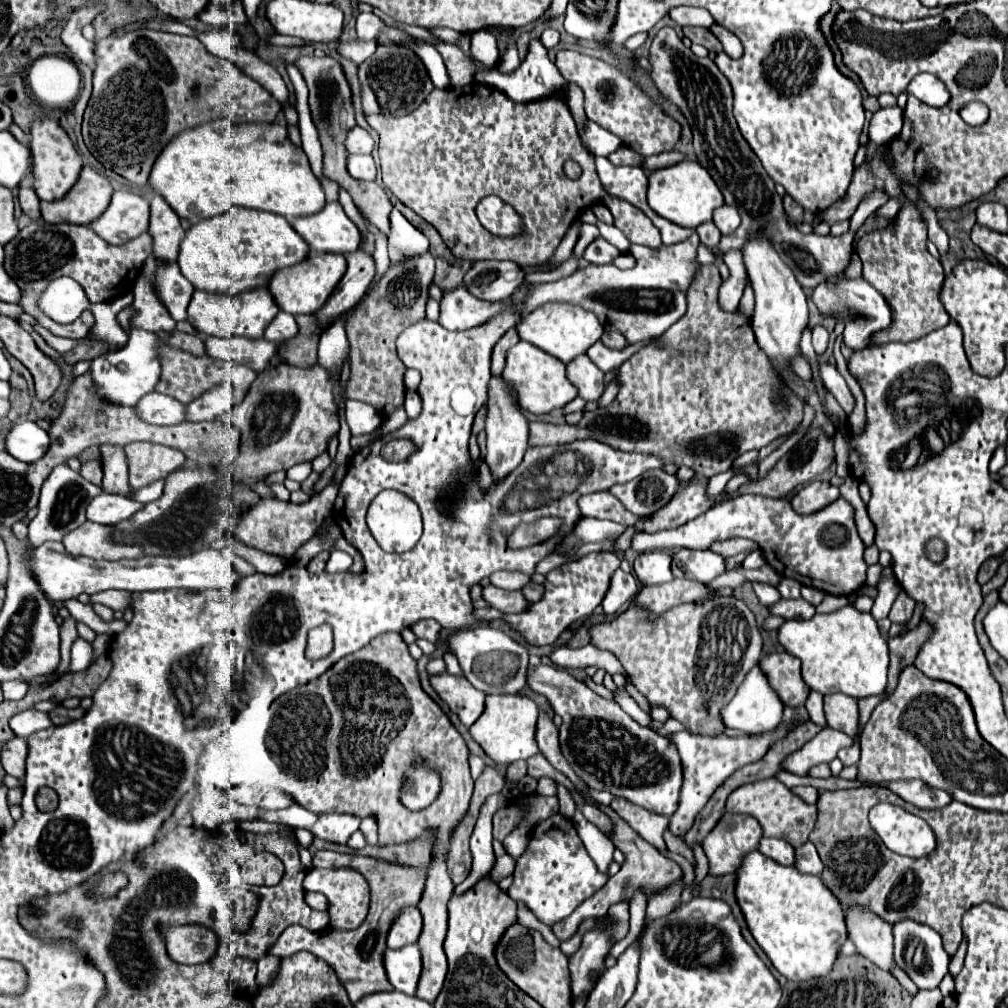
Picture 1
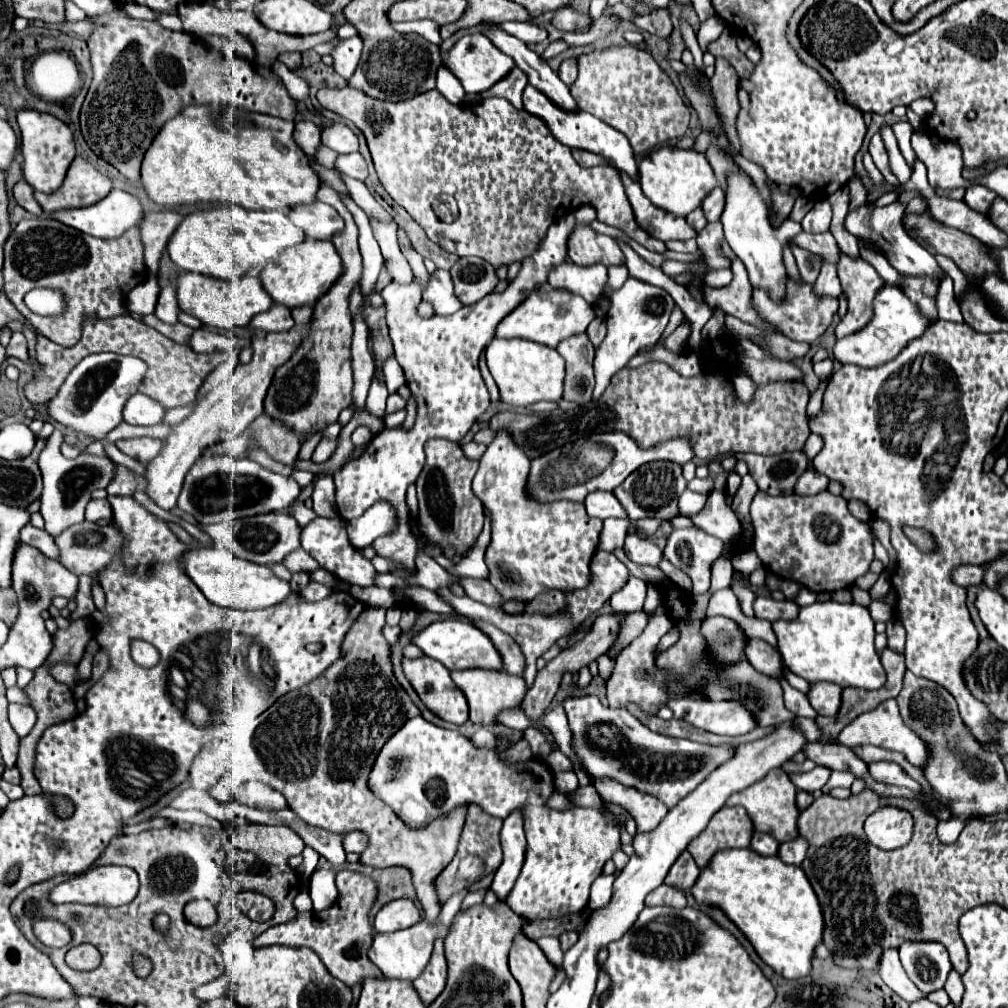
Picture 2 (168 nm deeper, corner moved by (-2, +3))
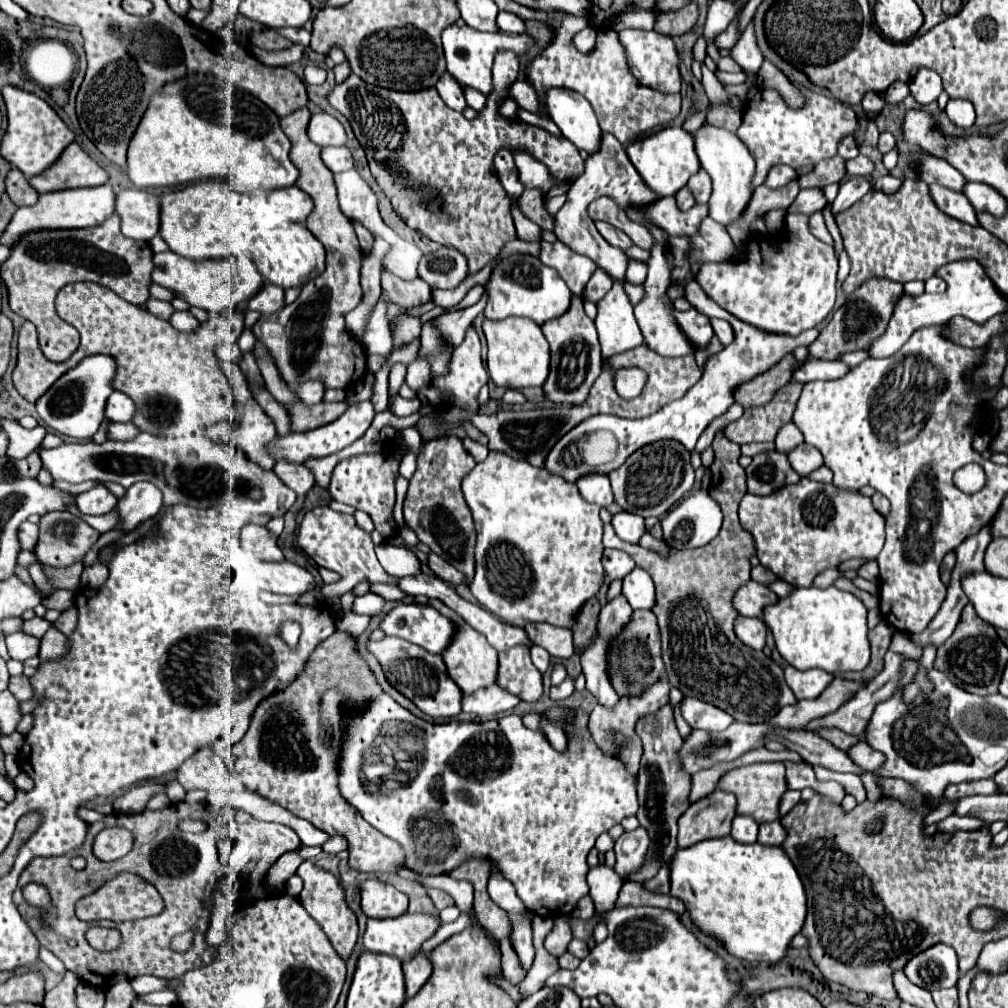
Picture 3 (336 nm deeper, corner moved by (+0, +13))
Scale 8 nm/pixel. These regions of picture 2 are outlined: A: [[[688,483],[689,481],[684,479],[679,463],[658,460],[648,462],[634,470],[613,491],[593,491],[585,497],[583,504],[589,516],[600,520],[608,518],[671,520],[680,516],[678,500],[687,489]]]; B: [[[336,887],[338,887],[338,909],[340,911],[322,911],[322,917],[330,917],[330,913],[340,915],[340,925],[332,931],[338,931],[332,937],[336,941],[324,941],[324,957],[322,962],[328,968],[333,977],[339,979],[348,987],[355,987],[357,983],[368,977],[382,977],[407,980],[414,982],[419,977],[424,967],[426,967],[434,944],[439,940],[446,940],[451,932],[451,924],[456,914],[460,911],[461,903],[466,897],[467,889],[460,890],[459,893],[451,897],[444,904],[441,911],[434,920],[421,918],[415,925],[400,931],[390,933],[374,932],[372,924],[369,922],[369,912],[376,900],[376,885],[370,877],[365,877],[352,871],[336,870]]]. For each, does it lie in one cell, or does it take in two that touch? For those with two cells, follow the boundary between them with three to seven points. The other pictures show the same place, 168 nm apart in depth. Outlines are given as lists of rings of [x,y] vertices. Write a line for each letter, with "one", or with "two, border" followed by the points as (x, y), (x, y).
A: two, border (613, 491), (613, 495), (624, 509), (627, 517)
B: two, border (374, 932), (366, 956), (383, 975)

